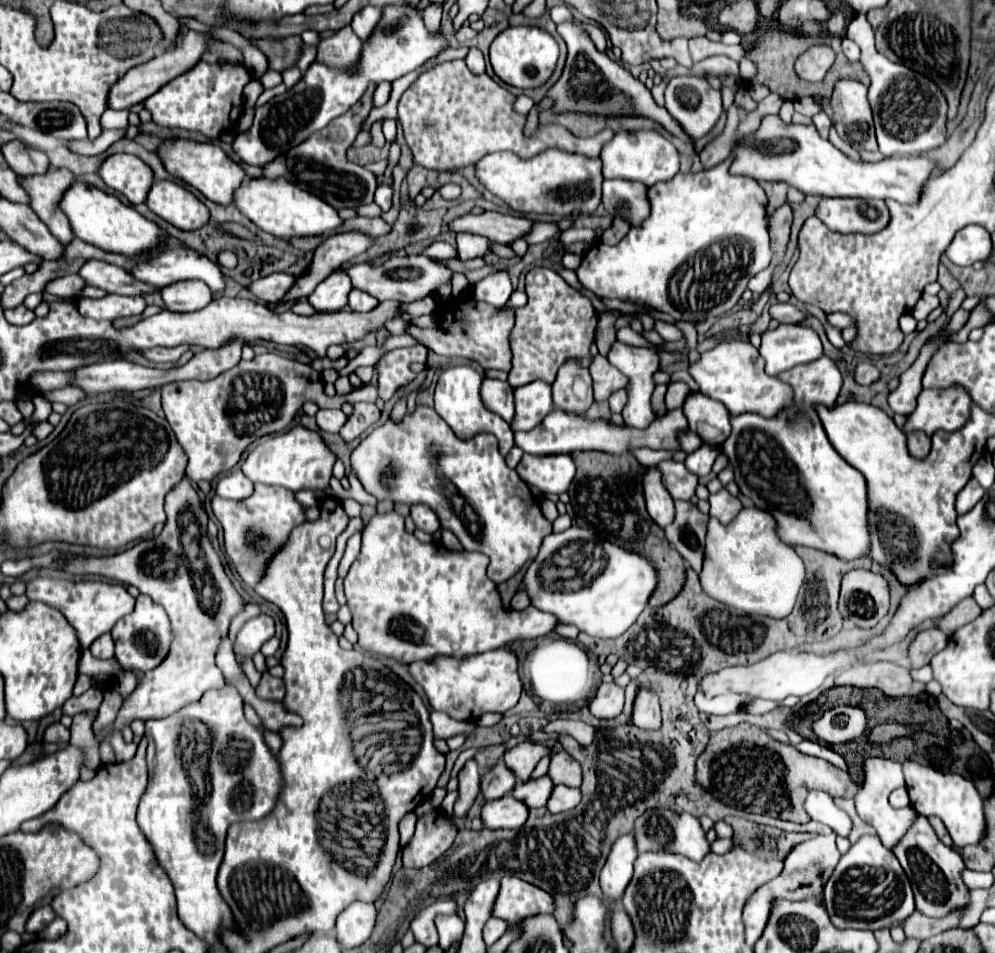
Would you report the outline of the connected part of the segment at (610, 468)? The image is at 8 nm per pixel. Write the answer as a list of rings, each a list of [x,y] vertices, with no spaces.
[[[573,452],[573,462],[577,466],[577,474],[573,484],[569,486],[571,506],[575,510],[575,522],[581,528],[589,528],[601,540],[615,542],[623,548],[639,552],[647,556],[659,570],[659,590],[649,600],[651,608],[661,608],[671,602],[679,590],[683,590],[683,582],[687,578],[687,562],[683,556],[667,542],[663,530],[651,520],[645,510],[643,496],[643,476],[647,472],[631,454],[607,454],[607,452]]]

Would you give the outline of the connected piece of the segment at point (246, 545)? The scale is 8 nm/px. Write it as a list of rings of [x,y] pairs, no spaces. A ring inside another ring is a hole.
[[[255,484],[253,494],[239,502],[215,496],[211,508],[225,532],[227,558],[249,588],[255,588],[257,582],[263,580],[265,566],[269,566],[269,560],[285,546],[291,530],[307,520],[305,508],[295,500],[291,490],[265,484]]]

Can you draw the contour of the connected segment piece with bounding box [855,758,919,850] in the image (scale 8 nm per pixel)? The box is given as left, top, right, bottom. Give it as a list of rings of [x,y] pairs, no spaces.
[[[887,758],[865,760],[865,782],[855,796],[855,808],[857,808],[857,814],[875,828],[883,846],[887,846],[889,850],[893,850],[899,844],[903,834],[907,834],[907,828],[911,828],[911,822],[915,822],[915,818],[919,816],[913,808],[895,810],[889,804],[889,791],[897,789],[901,785],[903,785],[903,770],[901,770],[899,762],[893,762]]]

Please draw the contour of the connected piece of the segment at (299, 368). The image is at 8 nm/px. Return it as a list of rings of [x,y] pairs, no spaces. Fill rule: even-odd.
[[[261,354],[249,362],[241,360],[235,368],[219,374],[219,378],[213,380],[185,380],[165,384],[161,394],[167,422],[171,424],[181,448],[189,456],[187,476],[193,482],[211,482],[221,472],[231,470],[251,442],[287,428],[305,400],[313,400],[321,408],[341,408],[345,402],[355,404],[377,400],[377,388],[366,382],[359,390],[329,398],[323,392],[319,372],[307,364],[285,360],[277,354]],[[235,388],[237,404],[231,404]]]

